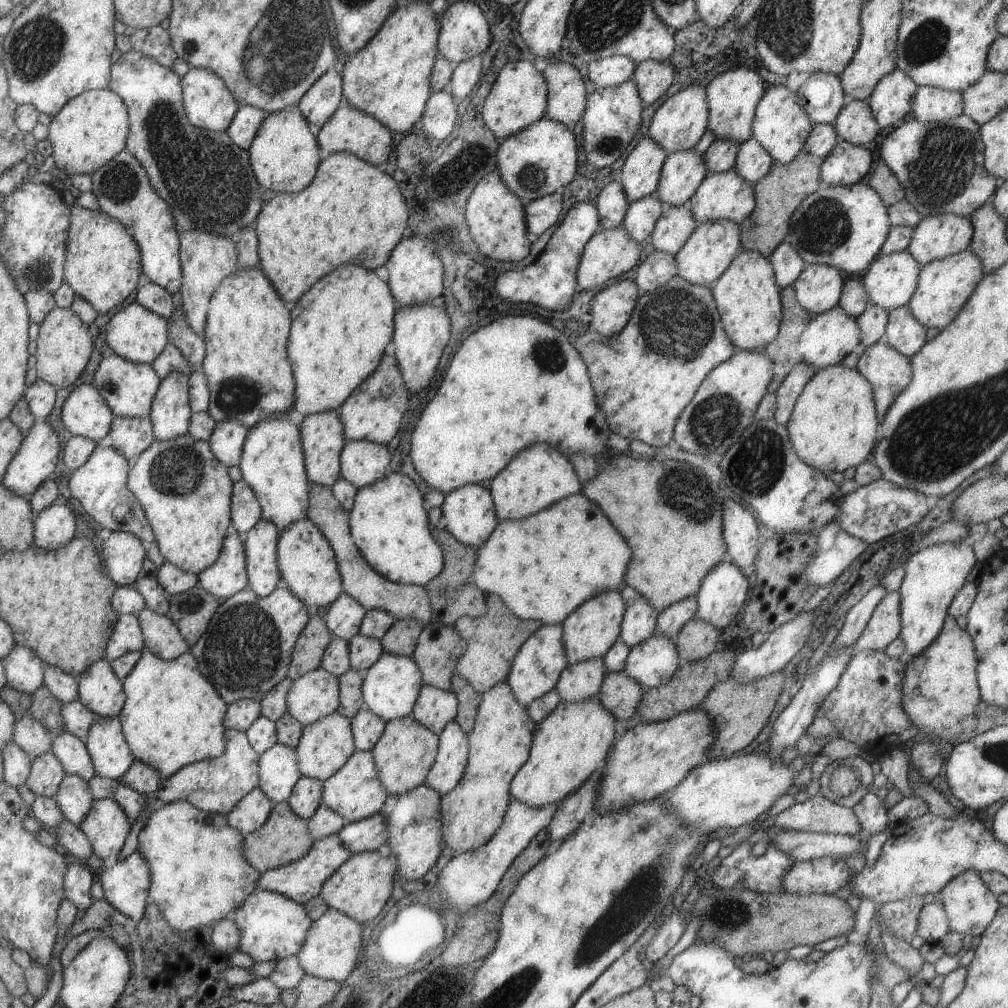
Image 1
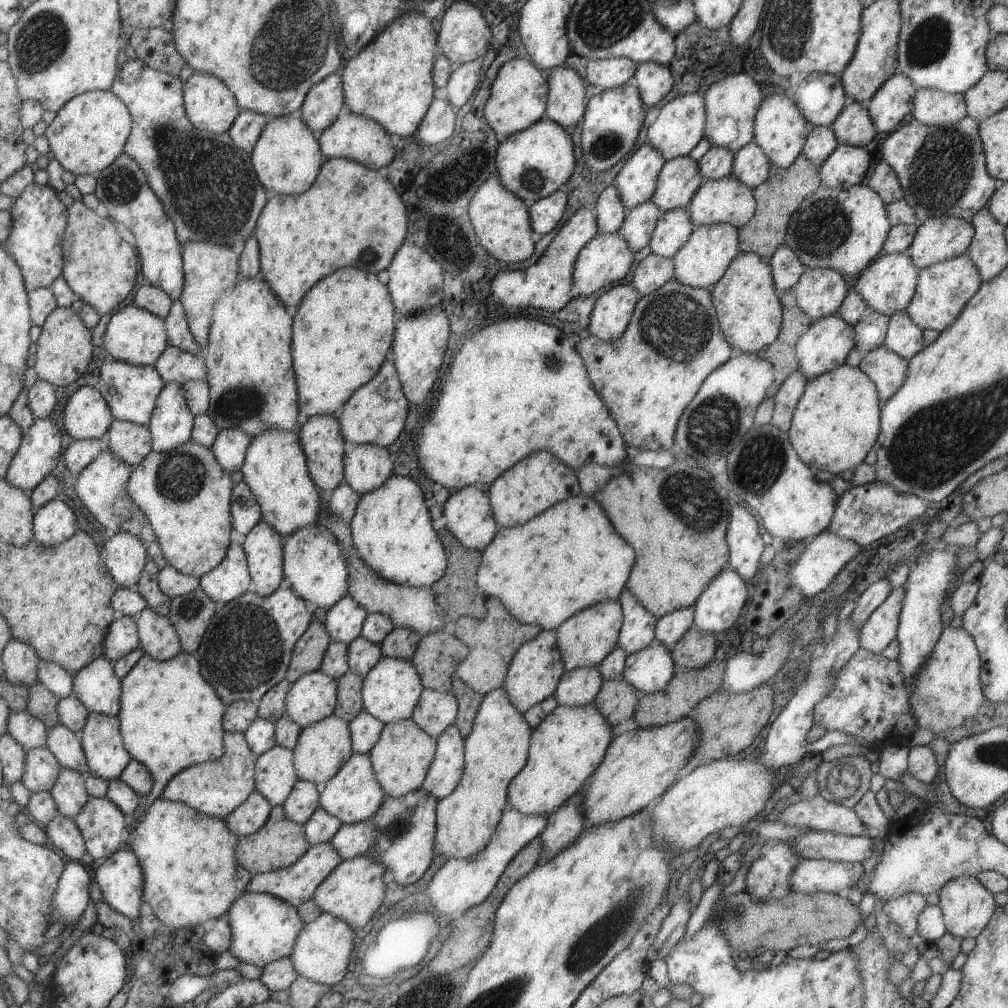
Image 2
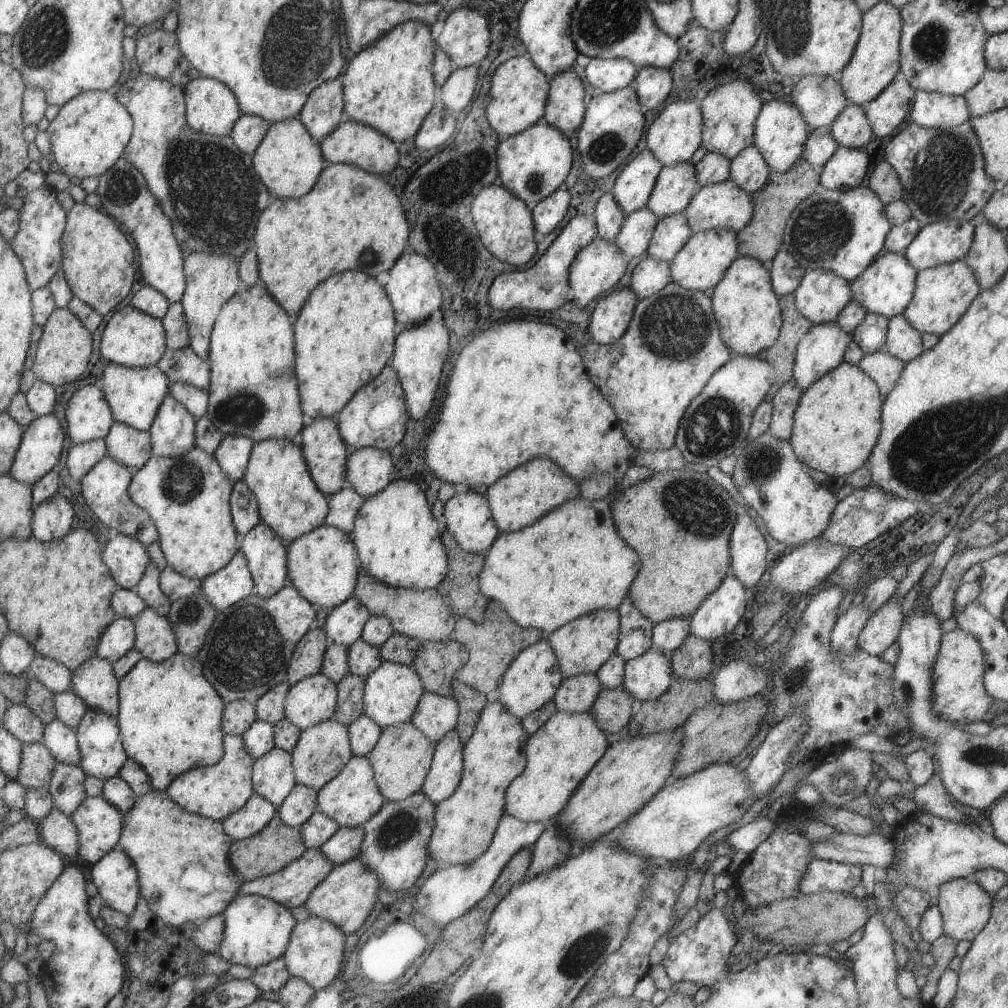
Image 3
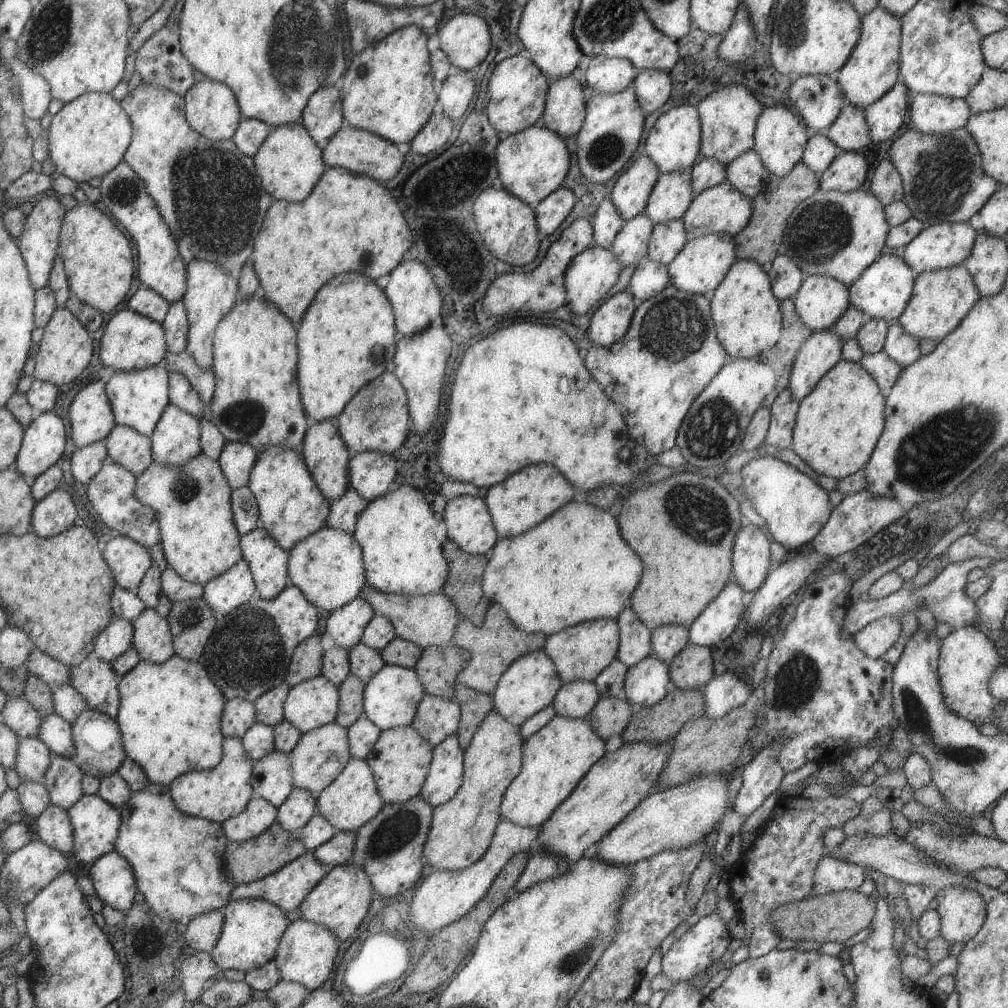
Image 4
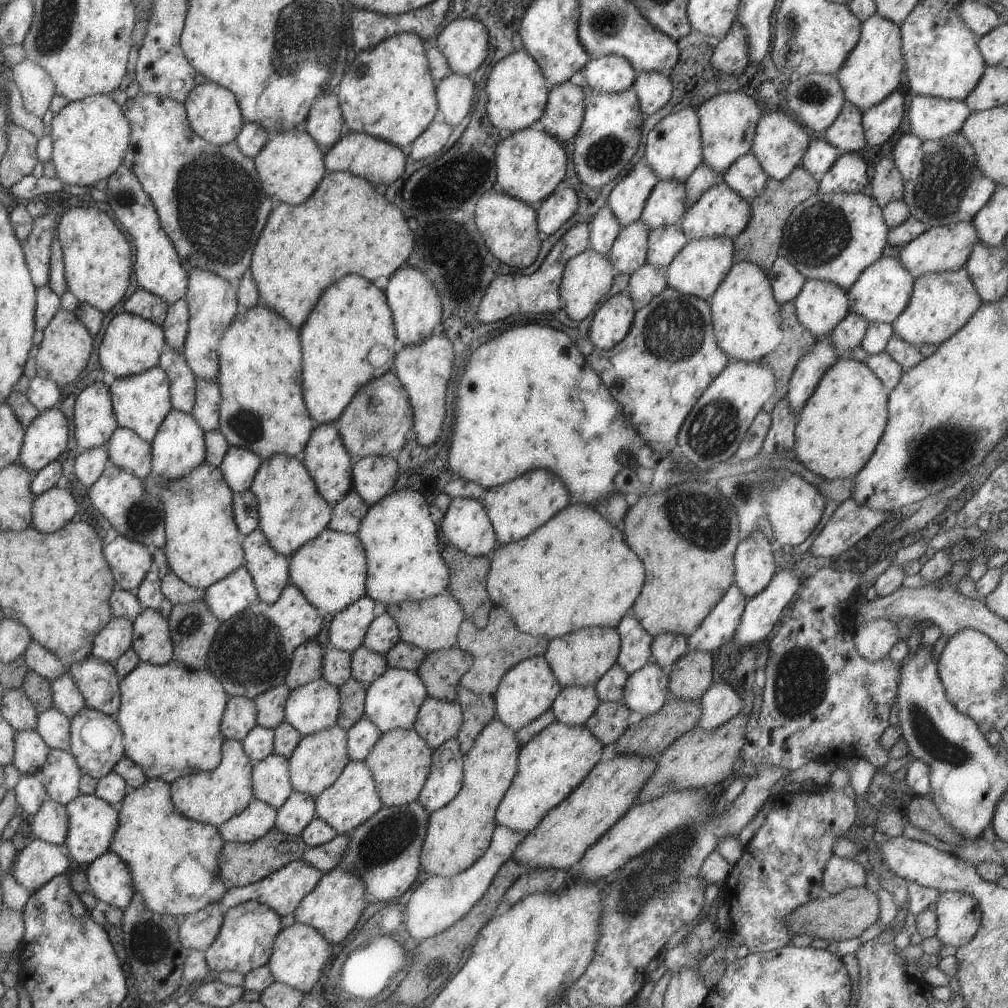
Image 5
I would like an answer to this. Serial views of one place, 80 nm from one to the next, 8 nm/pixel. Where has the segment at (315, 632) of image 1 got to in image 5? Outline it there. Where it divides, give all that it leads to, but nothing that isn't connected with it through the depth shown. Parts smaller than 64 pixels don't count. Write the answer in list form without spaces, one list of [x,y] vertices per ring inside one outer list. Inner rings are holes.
[[[316,639],[303,642],[295,648],[284,681],[289,690],[295,690],[322,677],[324,652]]]

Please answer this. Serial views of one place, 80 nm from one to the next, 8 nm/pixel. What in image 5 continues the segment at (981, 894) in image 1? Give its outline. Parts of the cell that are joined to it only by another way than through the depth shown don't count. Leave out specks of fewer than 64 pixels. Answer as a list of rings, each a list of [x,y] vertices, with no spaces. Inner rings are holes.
[[[940,892],[934,914],[937,924],[935,938],[942,946],[959,949],[967,945],[980,926],[980,908],[969,894]]]

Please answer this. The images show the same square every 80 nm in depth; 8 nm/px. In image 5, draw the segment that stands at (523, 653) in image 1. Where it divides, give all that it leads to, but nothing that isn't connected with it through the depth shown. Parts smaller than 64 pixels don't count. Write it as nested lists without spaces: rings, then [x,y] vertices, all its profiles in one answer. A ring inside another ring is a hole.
[[[544,656],[527,658],[519,664],[515,664],[511,670],[507,670],[500,679],[497,690],[492,695],[496,711],[495,717],[515,732],[519,728],[523,728],[525,724],[537,719],[539,714],[547,712],[561,690],[555,676],[549,670]]]

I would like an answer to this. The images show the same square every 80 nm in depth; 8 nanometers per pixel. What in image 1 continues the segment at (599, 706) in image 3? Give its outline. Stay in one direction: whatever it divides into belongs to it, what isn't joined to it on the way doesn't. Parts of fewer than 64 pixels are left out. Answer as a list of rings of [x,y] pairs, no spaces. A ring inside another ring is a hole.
[[[610,672],[602,681],[598,693],[599,704],[615,720],[628,719],[636,713],[642,690],[643,688],[625,672]]]

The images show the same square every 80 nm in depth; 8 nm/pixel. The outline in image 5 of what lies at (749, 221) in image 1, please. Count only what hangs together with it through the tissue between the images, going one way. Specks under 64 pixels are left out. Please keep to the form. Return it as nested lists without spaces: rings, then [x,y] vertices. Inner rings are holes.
[[[800,165],[793,168],[783,180],[768,177],[765,189],[759,196],[748,201],[751,213],[747,227],[732,239],[733,262],[751,262],[763,272],[767,272],[775,258],[779,256],[778,251],[789,214],[795,209],[795,206],[809,198],[811,194],[818,192],[817,179],[818,177],[811,176]]]

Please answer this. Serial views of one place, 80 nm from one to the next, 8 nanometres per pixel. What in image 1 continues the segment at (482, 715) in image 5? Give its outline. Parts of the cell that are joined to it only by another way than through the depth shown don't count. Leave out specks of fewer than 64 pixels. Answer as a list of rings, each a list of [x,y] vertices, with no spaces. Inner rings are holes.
[[[456,673],[451,678],[451,691],[457,698],[458,708],[454,722],[461,728],[461,731],[467,736],[473,730],[475,716],[479,702],[481,701],[481,693],[475,692],[469,682],[465,678]]]

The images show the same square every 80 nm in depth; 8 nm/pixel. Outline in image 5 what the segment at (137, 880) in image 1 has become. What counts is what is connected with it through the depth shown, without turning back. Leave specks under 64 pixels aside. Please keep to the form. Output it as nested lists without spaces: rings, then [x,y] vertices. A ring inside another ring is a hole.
[[[113,852],[95,858],[85,870],[88,891],[99,905],[110,905],[123,911],[133,896],[133,880],[127,864]]]

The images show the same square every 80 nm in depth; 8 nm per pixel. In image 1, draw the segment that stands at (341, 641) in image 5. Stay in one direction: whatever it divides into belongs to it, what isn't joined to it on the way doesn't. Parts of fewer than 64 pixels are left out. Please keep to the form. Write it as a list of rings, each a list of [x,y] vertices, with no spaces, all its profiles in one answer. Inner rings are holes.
[[[345,593],[339,594],[335,602],[329,604],[323,617],[331,636],[349,641],[360,630],[360,623],[365,617],[366,611],[351,596]]]

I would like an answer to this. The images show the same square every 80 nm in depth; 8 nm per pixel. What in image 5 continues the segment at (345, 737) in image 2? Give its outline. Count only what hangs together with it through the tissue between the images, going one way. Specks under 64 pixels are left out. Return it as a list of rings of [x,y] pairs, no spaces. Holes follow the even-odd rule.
[[[331,726],[325,730],[319,730],[315,734],[301,737],[295,750],[288,759],[288,774],[292,791],[317,797],[325,788],[331,786],[343,768],[350,762],[347,754],[346,731],[339,726]]]

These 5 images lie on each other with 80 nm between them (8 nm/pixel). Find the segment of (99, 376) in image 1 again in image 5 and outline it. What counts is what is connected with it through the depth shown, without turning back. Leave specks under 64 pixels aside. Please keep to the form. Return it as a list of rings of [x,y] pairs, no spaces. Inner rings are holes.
[[[155,366],[141,374],[135,374],[135,376],[115,378],[108,388],[118,427],[127,428],[135,432],[141,440],[150,444],[155,434],[157,434],[159,424],[163,422],[163,418],[172,410],[169,380],[166,373],[159,366]]]

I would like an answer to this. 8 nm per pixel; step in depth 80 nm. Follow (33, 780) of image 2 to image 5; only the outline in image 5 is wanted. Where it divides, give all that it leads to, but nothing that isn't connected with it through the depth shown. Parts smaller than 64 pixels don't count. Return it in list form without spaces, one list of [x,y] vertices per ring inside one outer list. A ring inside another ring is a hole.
[[[14,730],[12,765],[20,774],[38,775],[49,748],[35,730]]]

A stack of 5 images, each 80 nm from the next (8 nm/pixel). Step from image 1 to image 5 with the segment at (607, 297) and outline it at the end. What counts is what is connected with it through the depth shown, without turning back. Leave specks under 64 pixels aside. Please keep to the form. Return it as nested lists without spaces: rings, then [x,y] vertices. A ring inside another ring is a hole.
[[[624,293],[611,296],[592,314],[587,337],[594,348],[609,350],[621,342],[631,328],[634,318],[631,298]]]

